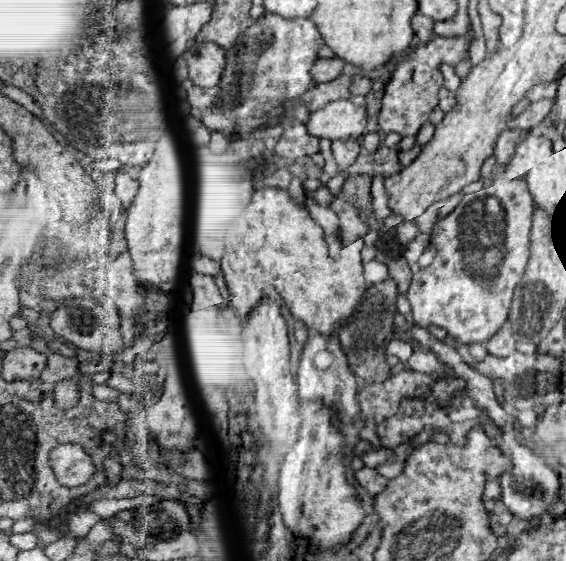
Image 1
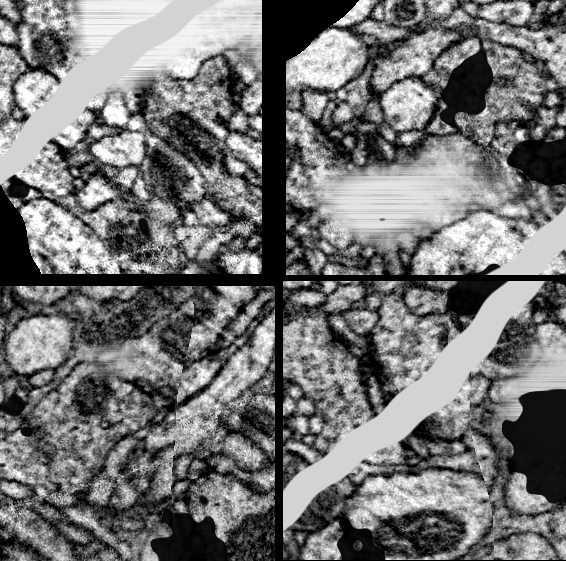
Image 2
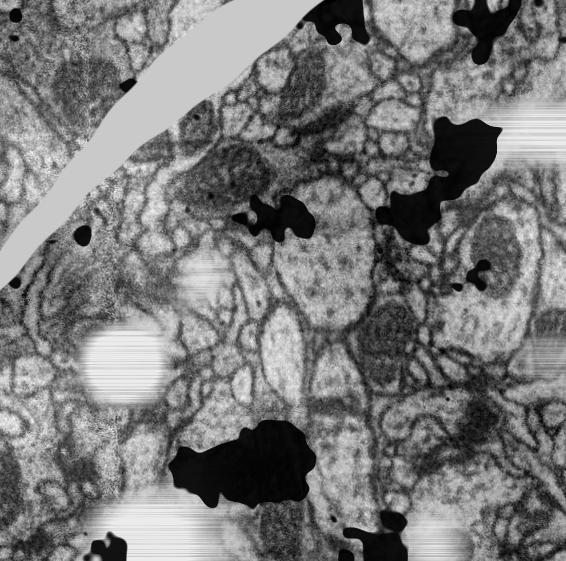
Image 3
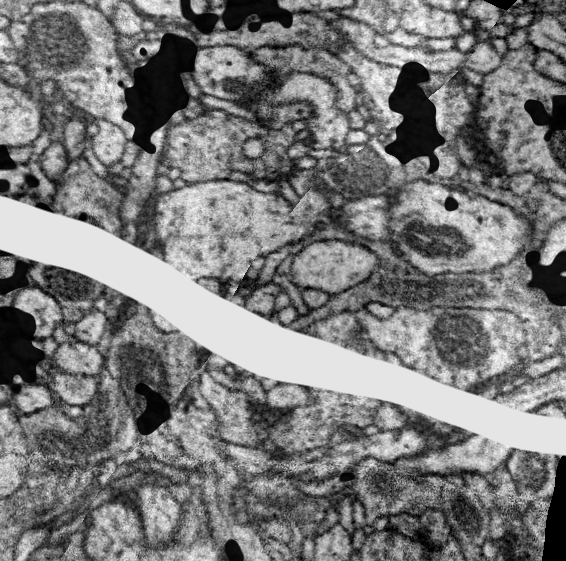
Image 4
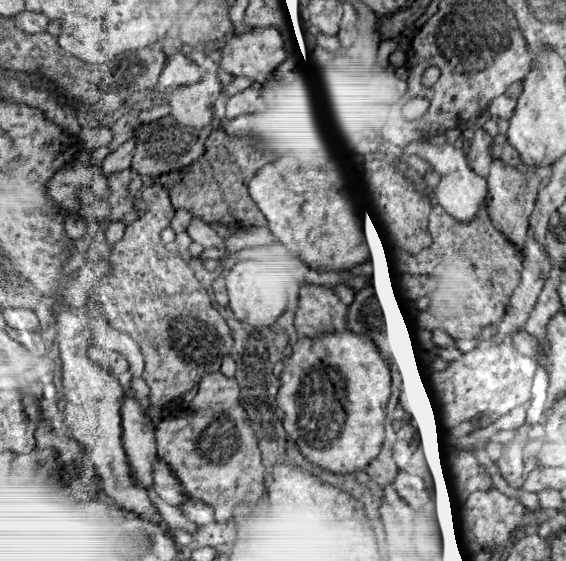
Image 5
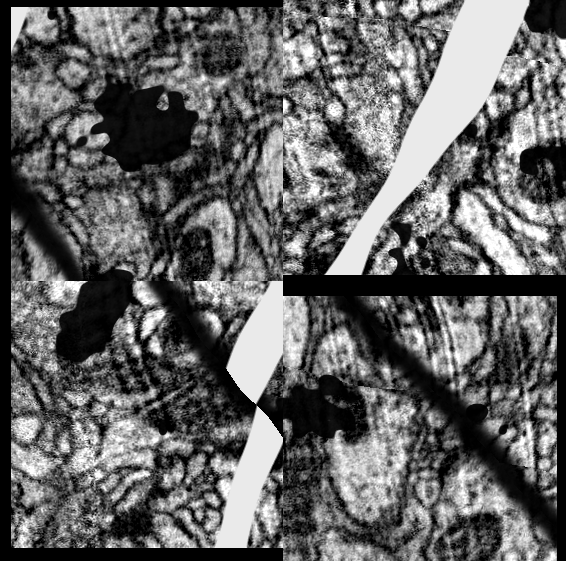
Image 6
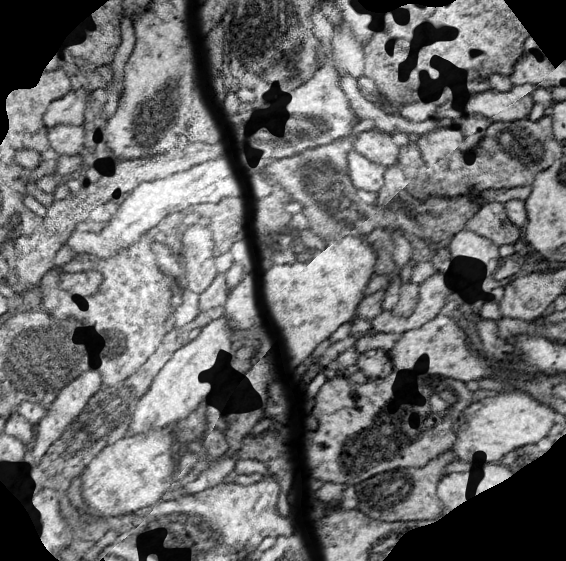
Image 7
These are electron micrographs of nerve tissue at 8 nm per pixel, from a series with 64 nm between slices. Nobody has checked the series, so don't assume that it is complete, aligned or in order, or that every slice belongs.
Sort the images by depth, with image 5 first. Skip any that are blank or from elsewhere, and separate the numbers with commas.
5, 2, 4, 6, 3, 1, 7

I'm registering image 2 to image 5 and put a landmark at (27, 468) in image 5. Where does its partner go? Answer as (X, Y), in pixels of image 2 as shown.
(251, 457)

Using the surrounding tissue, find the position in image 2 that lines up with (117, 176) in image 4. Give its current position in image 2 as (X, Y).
(367, 260)

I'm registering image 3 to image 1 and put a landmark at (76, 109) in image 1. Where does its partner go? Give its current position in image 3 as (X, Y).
(61, 87)

